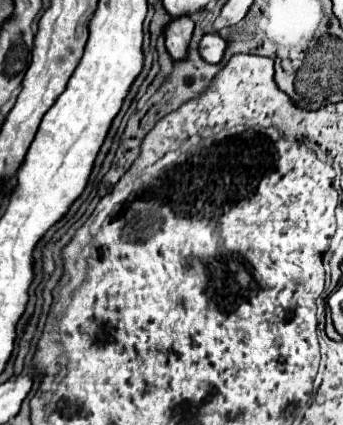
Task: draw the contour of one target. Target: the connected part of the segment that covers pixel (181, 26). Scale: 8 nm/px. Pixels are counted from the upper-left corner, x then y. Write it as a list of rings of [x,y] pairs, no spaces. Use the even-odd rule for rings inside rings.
[[[189,16],[171,20],[171,24],[165,30],[165,44],[173,62],[185,60],[191,36],[193,36],[193,20]]]

